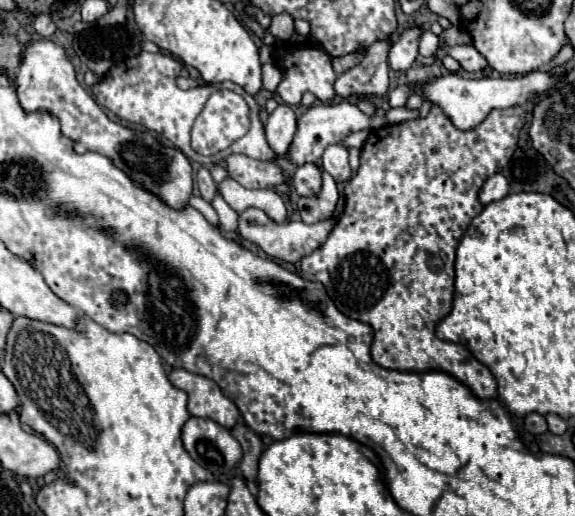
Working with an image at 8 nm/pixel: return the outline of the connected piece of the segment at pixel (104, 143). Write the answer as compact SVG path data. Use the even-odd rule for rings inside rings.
M48 39L24 43L22 63L16 73L16 93L20 107L26 113L48 111L62 125L62 135L74 143L76 153L96 151L112 161L114 167L124 171L138 187L156 195L164 205L172 209L188 207L194 191L192 165L184 153L176 147L162 145L150 131L134 131L108 119L98 103L78 83L74 65L66 57L64 49Z

